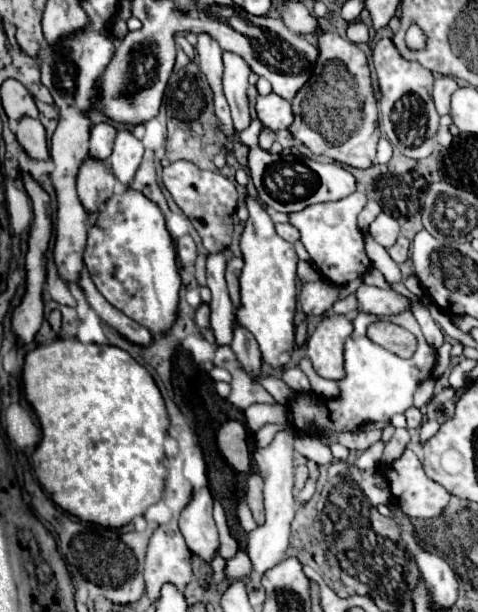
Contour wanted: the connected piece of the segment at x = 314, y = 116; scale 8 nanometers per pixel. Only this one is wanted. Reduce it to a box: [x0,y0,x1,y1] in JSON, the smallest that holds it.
[289,29,381,169]

